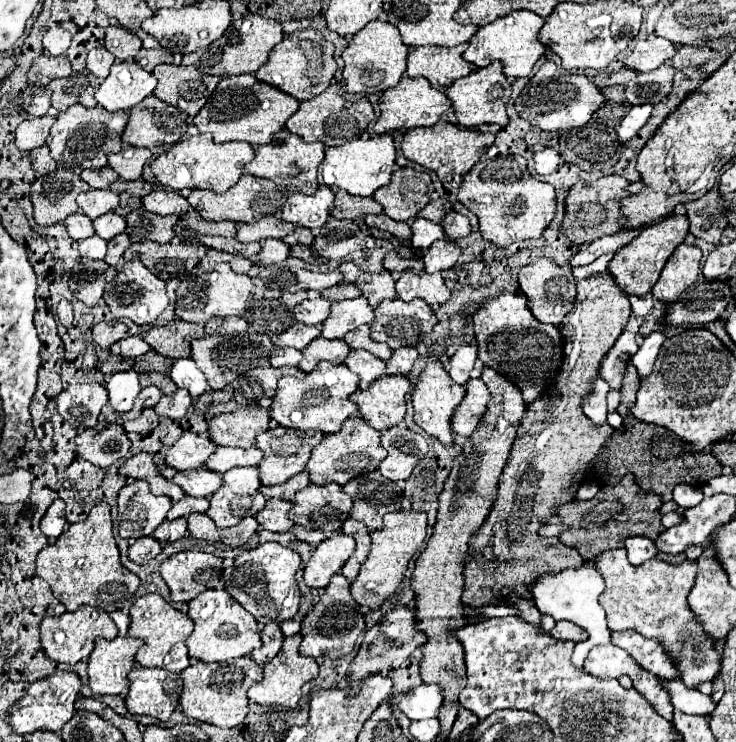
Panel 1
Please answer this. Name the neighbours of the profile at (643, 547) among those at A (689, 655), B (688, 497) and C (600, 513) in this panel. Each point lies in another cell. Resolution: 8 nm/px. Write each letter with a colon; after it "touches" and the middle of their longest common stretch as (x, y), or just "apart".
A: touches (634, 564)
B: apart
C: touches (637, 535)

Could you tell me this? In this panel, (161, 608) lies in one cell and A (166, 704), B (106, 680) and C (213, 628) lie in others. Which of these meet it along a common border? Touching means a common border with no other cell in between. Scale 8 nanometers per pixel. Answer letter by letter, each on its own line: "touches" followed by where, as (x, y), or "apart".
A: touches (158, 667)
B: touches (138, 648)
C: touches (189, 635)

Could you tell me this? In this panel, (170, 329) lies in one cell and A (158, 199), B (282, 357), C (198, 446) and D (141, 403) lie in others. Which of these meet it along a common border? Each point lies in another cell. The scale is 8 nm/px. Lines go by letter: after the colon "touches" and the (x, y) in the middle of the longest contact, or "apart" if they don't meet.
A: apart
B: apart
C: apart
D: apart

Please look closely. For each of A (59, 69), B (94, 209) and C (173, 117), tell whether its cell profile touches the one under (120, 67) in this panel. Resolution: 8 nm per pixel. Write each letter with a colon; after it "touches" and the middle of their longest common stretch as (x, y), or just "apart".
A: apart
B: apart
C: touches (139, 102)

